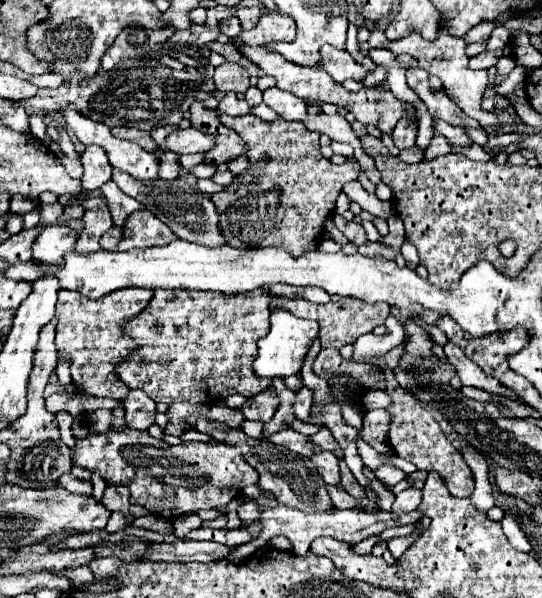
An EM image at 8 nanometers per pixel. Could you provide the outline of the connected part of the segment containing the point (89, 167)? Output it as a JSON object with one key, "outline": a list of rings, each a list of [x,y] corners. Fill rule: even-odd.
{"outline":[[[89,145],[81,155],[83,163],[83,177],[81,177],[81,195],[89,195],[91,191],[99,189],[103,183],[111,179],[113,167],[109,165],[105,151],[97,145]]]}

